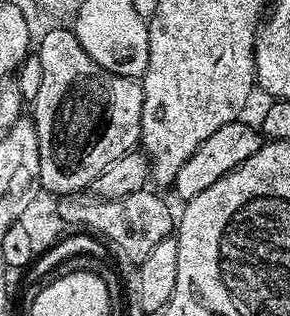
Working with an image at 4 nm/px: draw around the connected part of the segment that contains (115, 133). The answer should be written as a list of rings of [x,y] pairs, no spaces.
[[[73,28],[50,29],[42,37],[42,42],[37,42],[36,53],[38,49],[38,69],[42,74],[38,77],[38,90],[34,93],[34,114],[32,120],[36,127],[36,139],[40,143],[40,179],[42,180],[42,189],[45,192],[54,193],[53,195],[69,195],[71,193],[82,193],[86,188],[93,186],[96,175],[108,167],[108,163],[116,163],[120,155],[131,152],[139,144],[142,136],[142,87],[133,77],[121,77],[115,73],[110,73],[104,67],[97,65],[80,47],[80,39],[74,33]]]

